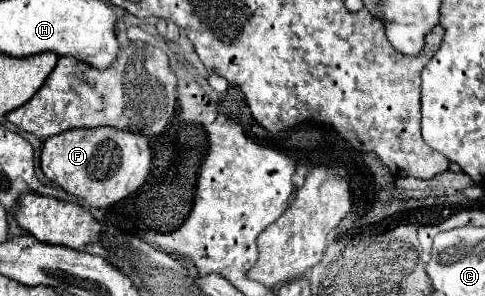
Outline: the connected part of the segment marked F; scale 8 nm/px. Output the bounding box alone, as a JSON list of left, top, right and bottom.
[40,127,152,207]

